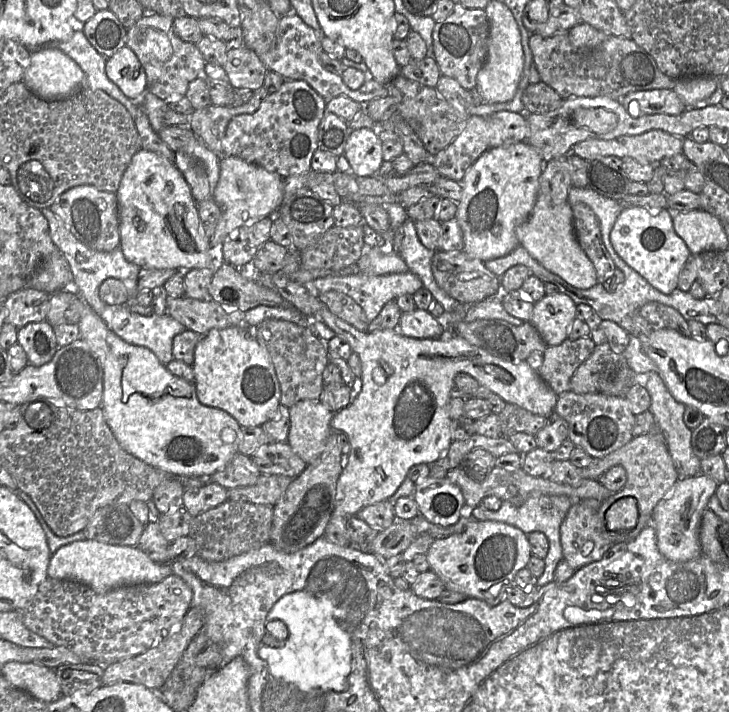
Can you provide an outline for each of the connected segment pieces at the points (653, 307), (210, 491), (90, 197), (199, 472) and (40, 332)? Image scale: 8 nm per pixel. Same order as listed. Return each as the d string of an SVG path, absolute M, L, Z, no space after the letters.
M649 302L643 305L639 312L653 330L673 329L684 337L690 338L692 336L688 321L685 320L679 311L670 306L658 302Z
M207 482L198 490L185 490L183 494L183 507L192 517L195 517L227 500L226 488L214 482Z
M80 185L62 193L49 209L87 247L102 252L120 247L118 201L115 193L101 191L91 185Z
M86 302L77 325L80 338L87 342L101 360L104 372L101 407L113 435L125 451L175 477L209 478L225 468L238 453L241 435L241 426L230 414L201 404L193 382L170 373L148 348L129 344L117 336Z
M46 320L19 328L17 343L24 349L29 364L36 367L48 363L59 348L53 327Z

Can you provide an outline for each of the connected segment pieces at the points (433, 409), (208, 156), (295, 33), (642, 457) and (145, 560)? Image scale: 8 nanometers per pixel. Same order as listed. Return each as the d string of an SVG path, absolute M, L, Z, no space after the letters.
M327 306L318 311L318 318L349 343L352 351L359 356L362 367L359 393L347 407L333 413L330 424L332 432L344 432L350 443L347 464L337 482L333 512L338 515L353 516L366 506L388 500L406 479L411 467L420 463L432 465L447 452L453 441L448 403L454 394L454 379L459 373L472 376L506 403L533 414L548 417L555 410L557 394L526 361L512 363L494 357L453 334L415 339L404 336L398 329L359 331L333 314Z
M198 138L175 152L175 166L187 181L196 203L213 198L219 180L220 158Z
M297 14L287 15L279 19L275 45L258 57L268 70L277 72L285 80L307 82L326 101L337 96L347 96L365 105L375 98L389 95L388 85L377 82L372 76L368 76L360 88L353 90L344 83L340 75L325 69L319 60L319 54L323 51L323 36L322 28L320 32L316 31Z
M650 434L633 437L627 444L616 451L601 457L592 458L591 463L582 469L582 478L597 480L611 467L622 466L627 473L625 486L609 498L602 501L598 509L598 517L601 523L606 524L605 515L608 509L619 499L633 497L637 500L639 519L636 527L627 532L615 532L612 534L613 543L630 542L638 537L640 532L651 524L652 512L658 502L674 486L680 478L675 463L668 451L666 442L660 442Z
M85 539L60 547L49 560L48 577L80 582L95 590L106 592L122 585L155 584L172 574L169 563L151 560L136 546L121 546Z

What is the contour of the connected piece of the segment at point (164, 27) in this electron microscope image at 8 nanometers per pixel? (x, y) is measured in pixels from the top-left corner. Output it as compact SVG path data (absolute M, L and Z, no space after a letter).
M148 13L127 30L126 47L138 57L147 77L147 90L167 103L186 95L189 83L204 75L207 63L196 44L181 40L173 30L174 19Z

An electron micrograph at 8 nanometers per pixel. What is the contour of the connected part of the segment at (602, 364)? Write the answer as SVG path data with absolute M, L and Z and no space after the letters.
M608 343L596 345L593 353L575 371L570 380L570 391L576 394L608 393L625 397L635 383L635 372L622 354L612 351Z

